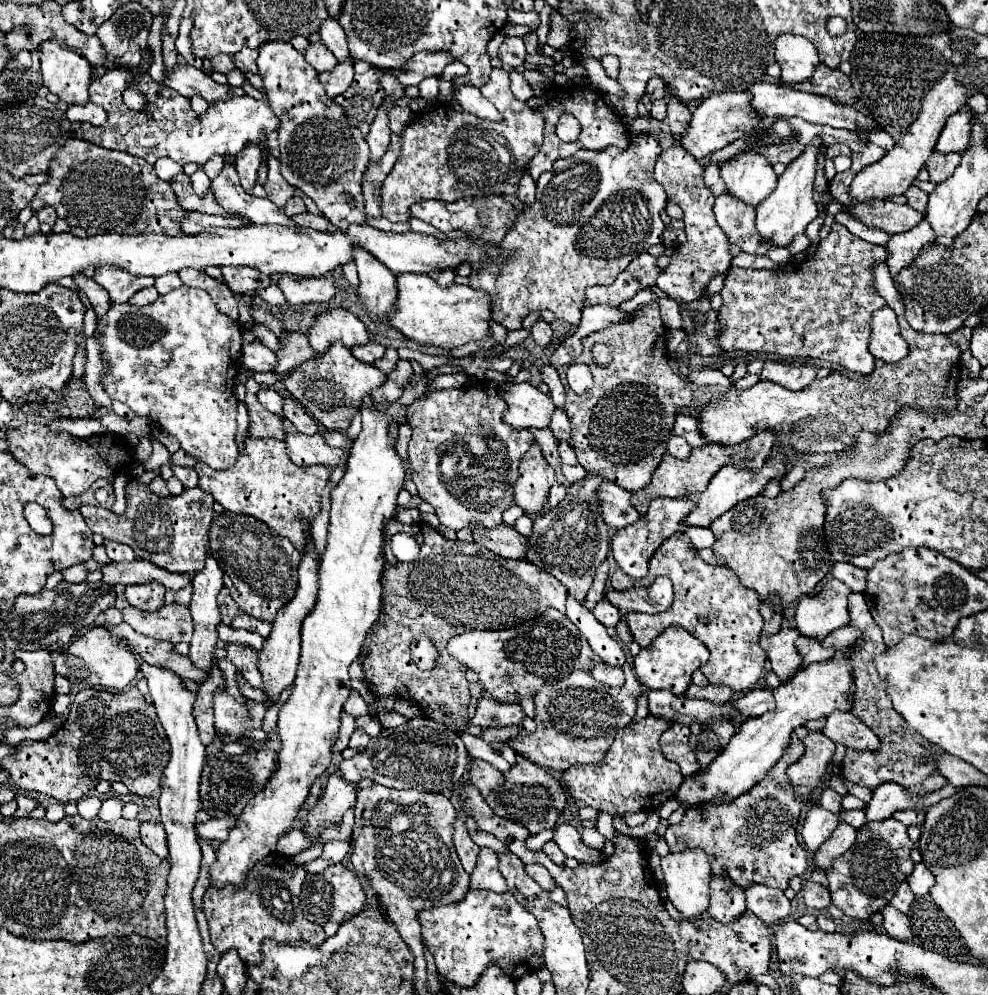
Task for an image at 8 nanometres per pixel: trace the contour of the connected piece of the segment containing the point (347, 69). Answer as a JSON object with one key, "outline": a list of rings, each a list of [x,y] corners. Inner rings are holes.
{"outline":[[[350,57],[344,59],[342,63],[338,63],[334,69],[324,71],[322,73],[322,83],[326,87],[328,97],[334,99],[336,95],[344,93],[350,87],[352,77],[354,77],[354,61]]]}

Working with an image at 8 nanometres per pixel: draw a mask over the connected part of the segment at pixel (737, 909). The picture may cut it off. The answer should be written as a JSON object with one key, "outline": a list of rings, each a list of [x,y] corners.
{"outline":[[[712,877],[708,915],[718,923],[732,923],[746,911],[746,893],[736,889],[728,877]]]}

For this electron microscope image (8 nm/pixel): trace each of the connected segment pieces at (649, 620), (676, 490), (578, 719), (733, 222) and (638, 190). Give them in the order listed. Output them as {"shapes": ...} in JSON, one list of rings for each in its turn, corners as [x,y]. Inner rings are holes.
{"shapes":[[[[674,533],[668,537],[652,555],[646,585],[650,585],[658,575],[670,577],[674,585],[672,607],[664,613],[628,613],[626,623],[640,647],[648,647],[666,627],[680,625],[692,637],[700,639],[708,651],[710,659],[700,665],[700,671],[708,677],[712,685],[728,685],[734,691],[748,691],[764,675],[766,653],[760,647],[760,629],[764,625],[760,617],[760,599],[750,589],[742,589],[740,581],[728,573],[724,567],[708,565],[698,551],[692,547],[684,533]]],[[[738,445],[738,447],[694,447],[690,457],[680,461],[674,459],[670,455],[664,455],[658,469],[652,473],[652,481],[650,485],[646,485],[644,489],[632,493],[632,505],[636,505],[636,511],[640,515],[646,513],[648,503],[656,497],[686,497],[686,493],[702,493],[708,485],[708,481],[712,479],[712,475],[724,467],[726,463],[730,465],[738,465],[738,467],[748,467],[748,469],[760,469],[760,465],[764,463],[766,457],[756,457],[758,453],[754,453],[754,445]],[[738,457],[744,461],[744,465],[740,465],[742,461],[738,461]]],[[[625,663],[622,670],[625,683],[618,689],[596,681],[590,673],[584,671],[574,671],[556,685],[544,685],[534,695],[536,731],[528,735],[522,729],[514,739],[508,741],[508,745],[532,763],[554,771],[564,771],[574,763],[602,761],[604,753],[612,745],[614,733],[626,727],[630,717],[634,717],[636,697],[640,695],[640,683],[633,667]]],[[[724,193],[716,197],[714,213],[718,225],[744,253],[766,255],[770,249],[774,249],[774,243],[768,243],[756,229],[756,207],[738,201],[730,193]]],[[[650,133],[636,135],[626,149],[606,147],[602,151],[580,149],[572,157],[558,159],[554,167],[538,179],[538,193],[542,197],[534,205],[524,207],[524,215],[518,217],[514,229],[496,247],[512,251],[506,263],[480,263],[472,265],[470,287],[480,289],[492,297],[492,317],[506,329],[520,329],[522,321],[532,311],[548,309],[558,319],[564,319],[578,327],[582,315],[584,289],[590,285],[612,285],[614,279],[626,271],[632,259],[644,253],[648,247],[662,243],[664,223],[660,219],[662,209],[668,203],[668,195],[654,179],[654,163],[662,155],[660,143]]]]}

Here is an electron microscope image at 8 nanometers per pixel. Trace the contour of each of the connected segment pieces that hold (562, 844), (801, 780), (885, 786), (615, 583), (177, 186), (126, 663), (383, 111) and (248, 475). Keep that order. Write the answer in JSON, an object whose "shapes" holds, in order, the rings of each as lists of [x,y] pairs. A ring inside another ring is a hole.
{"shapes":[[[[558,825],[554,829],[554,841],[558,843],[558,847],[562,849],[562,853],[566,857],[576,859],[578,863],[600,865],[604,861],[604,853],[598,851],[598,849],[590,849],[588,845],[584,845],[580,833],[572,825]]],[[[820,731],[808,733],[802,743],[806,753],[800,757],[800,761],[788,767],[788,777],[800,795],[808,795],[822,781],[822,775],[826,773],[826,767],[834,755],[834,743]]],[[[882,783],[878,789],[874,789],[870,805],[864,807],[866,825],[872,821],[890,819],[894,811],[902,811],[902,809],[910,809],[910,807],[912,809],[928,809],[928,807],[936,805],[938,801],[952,797],[954,793],[956,793],[956,789],[952,785],[946,785],[944,789],[940,789],[936,793],[928,793],[924,797],[912,797],[898,783]]],[[[618,567],[612,571],[612,575],[610,575],[610,587],[612,589],[628,589],[628,587],[644,587],[638,579],[634,579],[634,577],[630,577],[630,575],[626,575],[624,571],[620,571]]],[[[178,173],[176,177],[170,179],[172,183],[172,189],[174,189],[174,195],[176,195],[176,201],[180,203],[180,207],[184,211],[210,211],[212,215],[224,215],[224,217],[240,217],[244,219],[244,223],[250,223],[246,217],[242,215],[236,215],[236,213],[230,213],[226,209],[220,207],[220,203],[216,201],[214,193],[208,189],[208,193],[204,197],[196,195],[196,191],[192,189],[192,183],[190,183],[190,177],[186,173]]],[[[104,627],[90,629],[84,637],[76,639],[72,645],[68,645],[68,649],[64,653],[60,653],[54,661],[58,661],[56,673],[64,675],[70,683],[104,685],[104,687],[112,687],[116,691],[126,689],[136,679],[136,673],[140,669],[140,663],[138,663],[136,655],[132,655],[132,649],[128,649],[128,643],[114,637]]],[[[388,97],[386,101],[384,101],[384,105],[380,107],[380,113],[376,115],[376,119],[374,119],[374,123],[372,123],[372,127],[370,127],[370,133],[366,135],[366,141],[368,141],[368,145],[370,145],[370,153],[372,153],[372,159],[370,159],[370,163],[376,163],[380,157],[382,157],[382,153],[386,151],[386,147],[388,147],[388,143],[390,143],[390,129],[388,129],[388,111],[392,109],[394,105],[392,105],[392,97]]],[[[246,439],[246,449],[238,457],[236,465],[228,471],[216,471],[204,463],[194,465],[198,473],[198,487],[214,497],[226,511],[248,513],[264,523],[268,523],[278,535],[288,537],[292,545],[304,549],[304,525],[320,511],[320,491],[330,481],[330,467],[326,465],[308,465],[298,467],[286,455],[284,443],[278,439]],[[296,513],[302,513],[304,521],[296,519]]]]}

